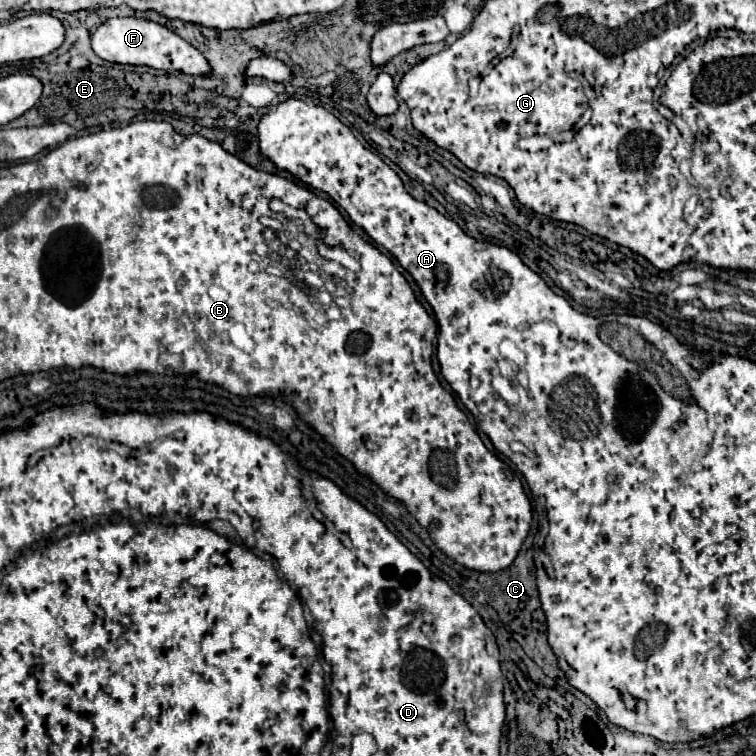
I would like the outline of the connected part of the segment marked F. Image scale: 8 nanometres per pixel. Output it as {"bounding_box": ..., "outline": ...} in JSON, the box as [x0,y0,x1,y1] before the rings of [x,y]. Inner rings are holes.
{"bounding_box":[92,18,210,74],"outline":[[[108,18],[98,26],[92,36],[92,50],[106,62],[116,62],[121,65],[142,65],[158,68],[164,72],[186,72],[186,74],[208,74],[210,66],[206,58],[186,40],[170,32],[168,28],[146,20],[146,18]]]}

